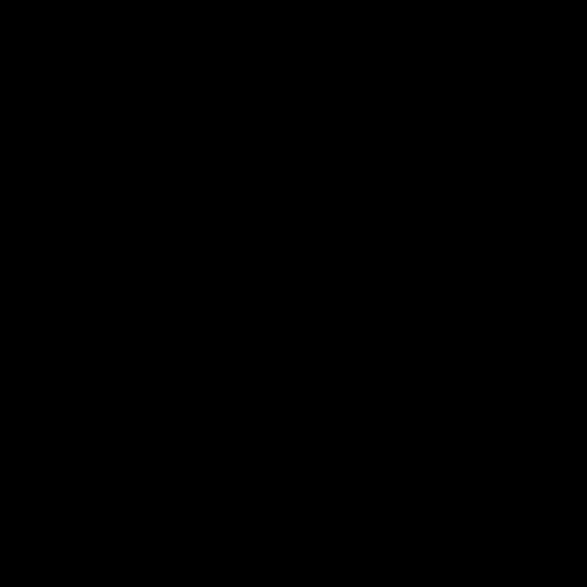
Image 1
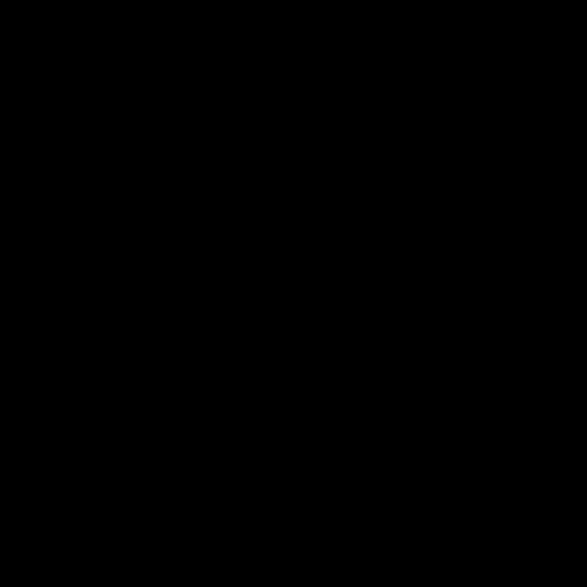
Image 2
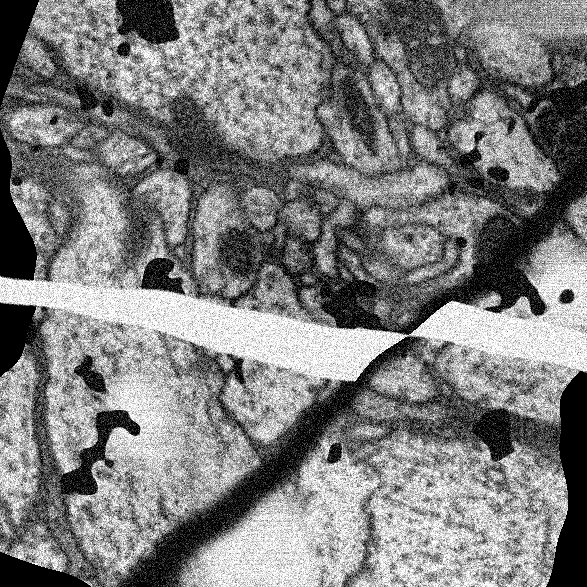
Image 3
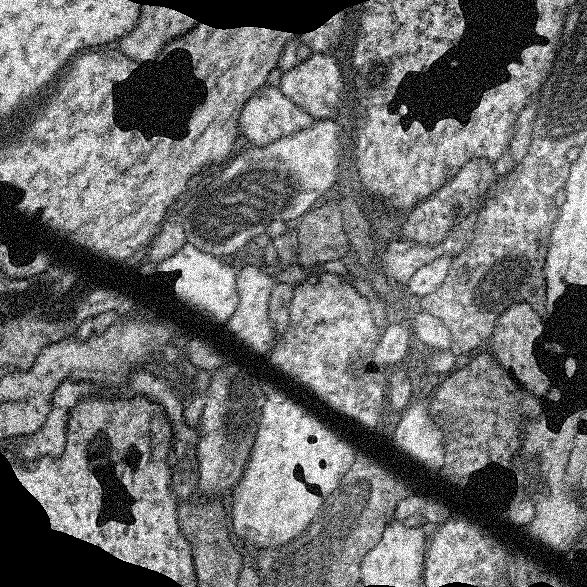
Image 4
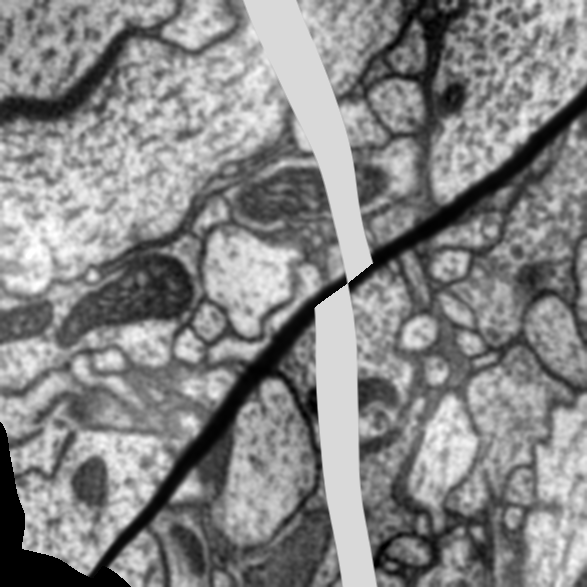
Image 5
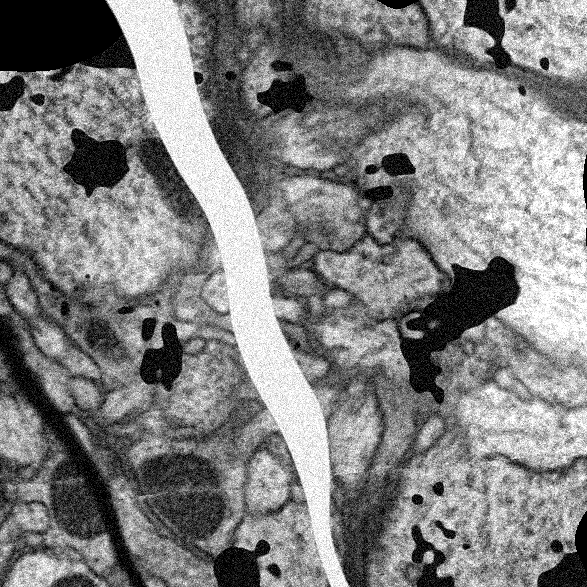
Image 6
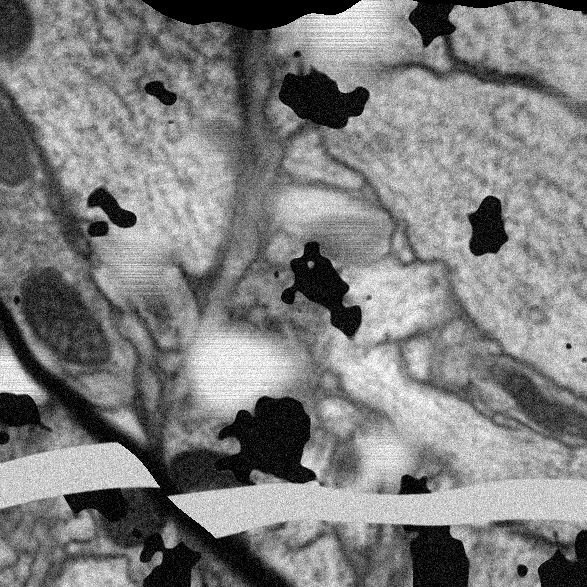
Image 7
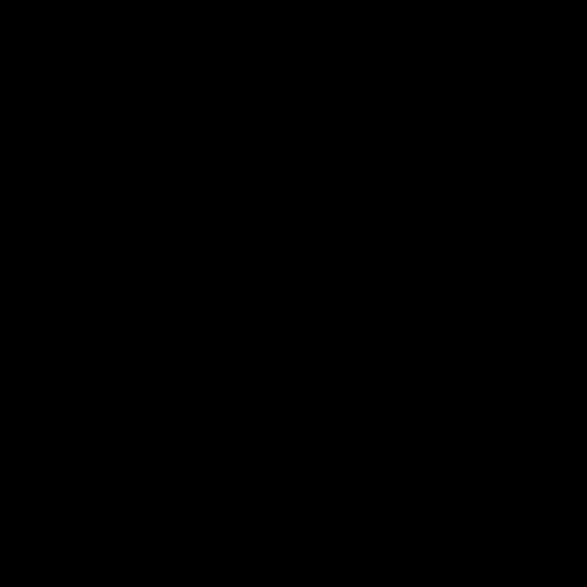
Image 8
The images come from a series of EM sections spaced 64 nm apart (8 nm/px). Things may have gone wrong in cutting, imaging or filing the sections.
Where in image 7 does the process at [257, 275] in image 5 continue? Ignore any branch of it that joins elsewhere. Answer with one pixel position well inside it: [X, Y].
[392, 299]

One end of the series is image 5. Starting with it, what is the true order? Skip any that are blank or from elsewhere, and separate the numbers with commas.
5, 4, 7, 3, 6

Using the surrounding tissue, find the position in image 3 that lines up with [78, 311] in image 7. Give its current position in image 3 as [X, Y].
[399, 32]

